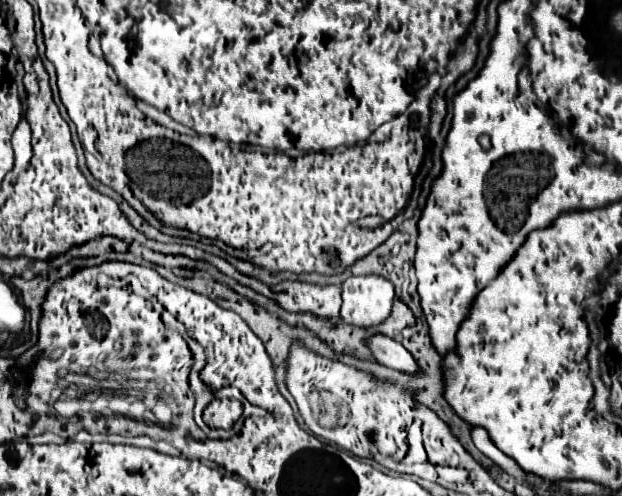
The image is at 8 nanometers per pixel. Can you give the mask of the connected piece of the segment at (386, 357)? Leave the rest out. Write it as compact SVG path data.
M376 334L374 338L370 338L368 344L370 344L370 350L372 350L374 358L380 364L384 364L388 368L394 368L394 370L400 370L400 372L410 374L410 376L420 374L420 368L416 366L412 354L400 342L390 340L382 334Z

